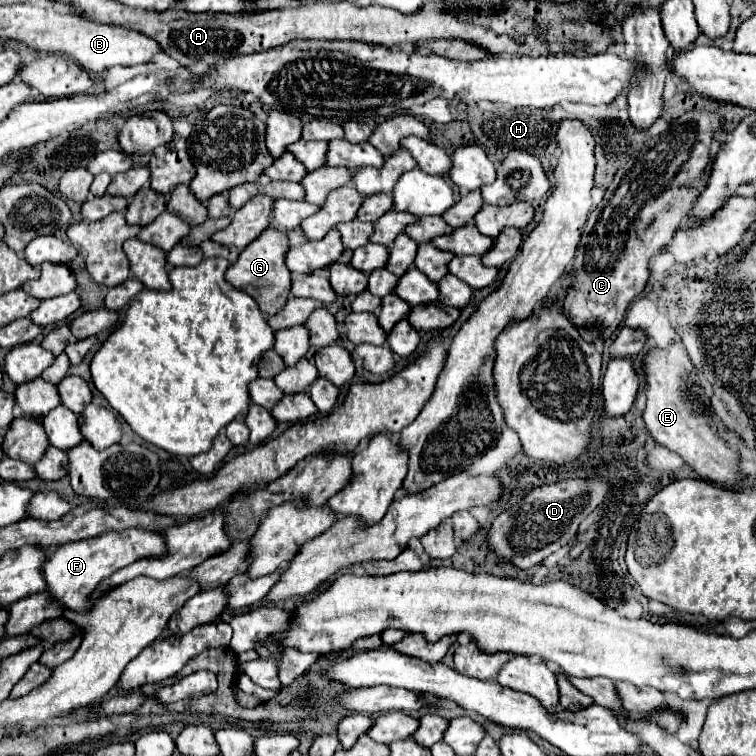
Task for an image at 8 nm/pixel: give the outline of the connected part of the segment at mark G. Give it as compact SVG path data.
M267 228L253 244L249 244L239 254L239 260L227 268L225 280L235 288L247 292L259 304L259 310L265 316L275 316L275 312L279 312L279 308L283 308L283 304L289 300L291 290L291 272L285 266L287 252L289 252L287 234L275 228Z

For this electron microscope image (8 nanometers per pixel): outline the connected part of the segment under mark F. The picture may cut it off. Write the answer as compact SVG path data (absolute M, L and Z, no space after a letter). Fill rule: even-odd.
M129 528L123 532L107 532L97 538L63 544L53 554L47 556L41 572L43 572L47 594L51 600L59 602L61 606L69 610L85 614L91 608L87 600L101 580L115 574L119 568L125 568L133 560L161 556L161 554L163 554L163 536L159 532L145 532L143 528Z

